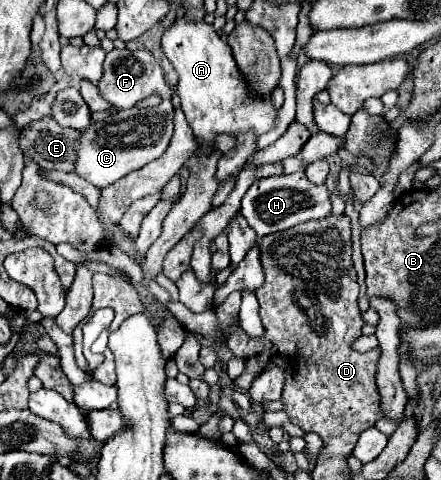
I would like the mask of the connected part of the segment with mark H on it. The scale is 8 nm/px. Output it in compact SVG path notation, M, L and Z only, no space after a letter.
M297 171L281 177L267 177L265 181L255 181L249 191L241 199L241 215L247 219L249 227L257 233L257 237L265 237L269 233L285 231L293 225L299 225L309 219L321 219L331 213L327 185L315 185L307 179L305 171Z

